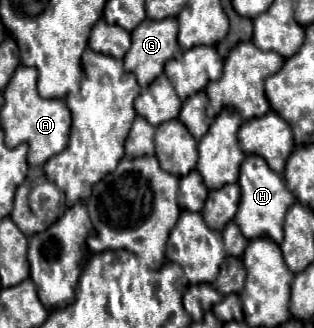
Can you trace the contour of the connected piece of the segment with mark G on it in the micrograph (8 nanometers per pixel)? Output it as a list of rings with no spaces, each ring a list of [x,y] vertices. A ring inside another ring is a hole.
[[[143,20],[131,32],[131,48],[127,50],[123,64],[137,76],[141,88],[147,88],[161,72],[167,60],[175,58],[181,48],[177,44],[177,20]]]

